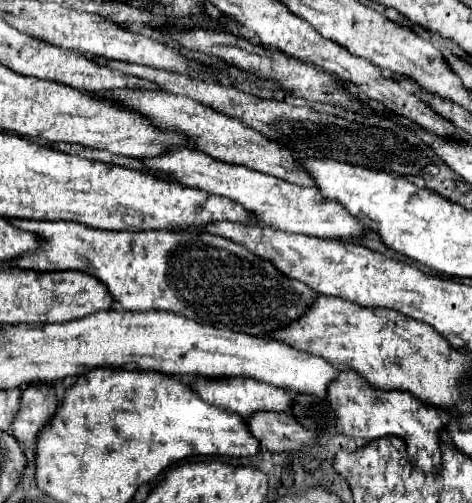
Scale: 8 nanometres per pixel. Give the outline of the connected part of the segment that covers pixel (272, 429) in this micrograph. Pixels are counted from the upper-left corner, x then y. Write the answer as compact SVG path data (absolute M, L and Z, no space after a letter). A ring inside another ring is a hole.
M257 412L257 416L249 416L247 424L253 436L259 440L259 446L263 446L269 452L291 452L313 444L311 434L293 416L285 412Z

